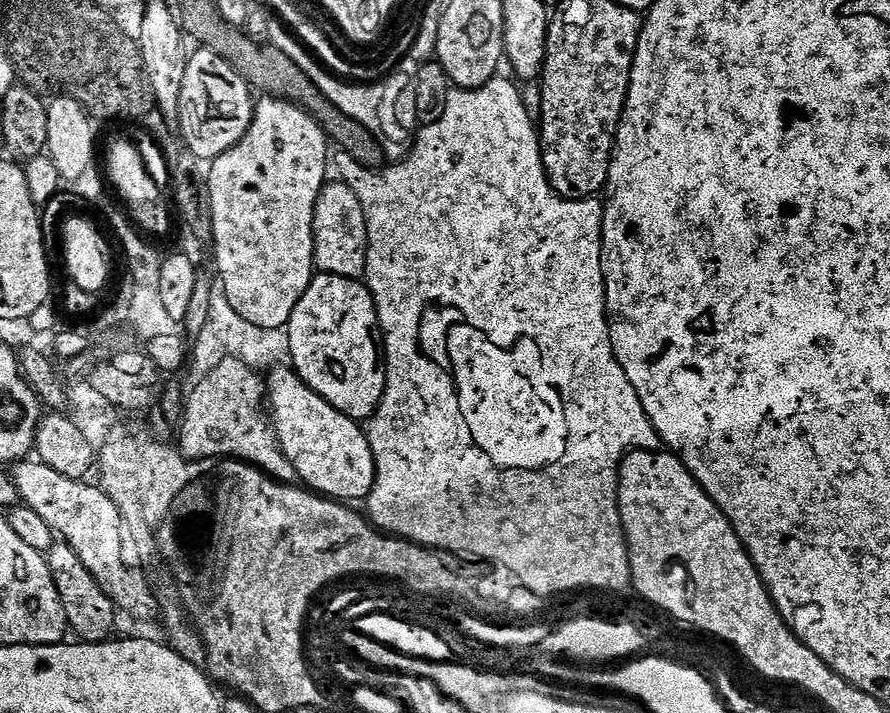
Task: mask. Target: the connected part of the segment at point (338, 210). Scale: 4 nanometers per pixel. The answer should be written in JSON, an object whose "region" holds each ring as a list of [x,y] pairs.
{"region":[[[343,182],[325,183],[314,210],[314,264],[321,273],[329,276],[341,276],[347,280],[355,280],[364,276],[364,267],[368,264],[368,219],[364,213],[358,194],[349,184]]]}

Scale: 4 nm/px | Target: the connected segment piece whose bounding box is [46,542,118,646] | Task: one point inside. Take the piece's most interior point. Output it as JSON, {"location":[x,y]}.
{"location":[90,612]}

